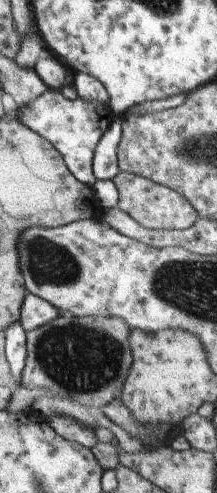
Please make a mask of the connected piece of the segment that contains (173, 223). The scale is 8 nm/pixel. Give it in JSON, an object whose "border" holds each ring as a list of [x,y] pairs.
{"border":[[[125,171],[114,174],[111,182],[116,186],[116,207],[129,215],[137,224],[148,229],[185,230],[197,219],[198,212],[184,199],[182,194],[152,180]]]}

